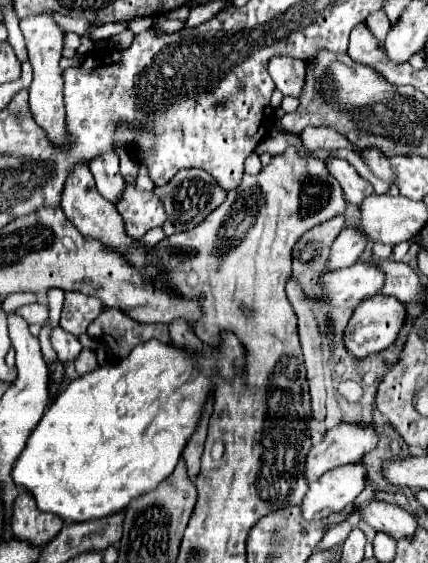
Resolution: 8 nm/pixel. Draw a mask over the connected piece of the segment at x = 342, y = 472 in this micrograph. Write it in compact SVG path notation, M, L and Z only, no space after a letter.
M361 462L339 466L309 484L309 492L301 502L305 520L323 520L333 512L341 512L365 488L365 466Z

